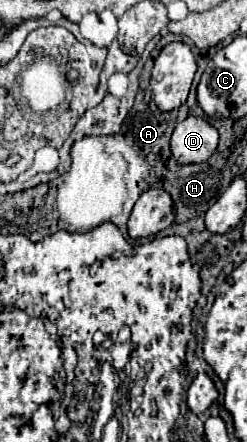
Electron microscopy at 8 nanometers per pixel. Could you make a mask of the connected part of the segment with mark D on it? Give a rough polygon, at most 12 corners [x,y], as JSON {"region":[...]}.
{"region":[[187,116],[171,136],[179,164],[197,164],[217,150],[217,130]]}

